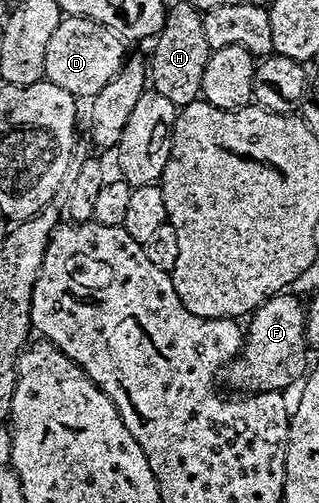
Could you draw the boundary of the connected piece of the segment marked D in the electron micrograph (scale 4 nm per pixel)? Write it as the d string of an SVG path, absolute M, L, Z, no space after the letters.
M65 16L55 26L55 34L47 41L45 76L52 84L58 84L74 97L92 98L103 86L118 74L127 59L126 41L113 34L97 36L99 26L88 16Z

